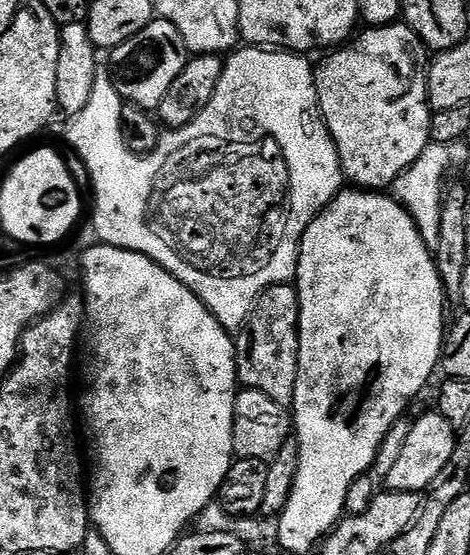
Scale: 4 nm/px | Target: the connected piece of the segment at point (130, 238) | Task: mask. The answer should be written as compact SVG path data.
M243 46L232 51L226 57L221 82L217 82L217 90L213 98L209 98L209 106L205 106L205 110L201 110L201 114L197 114L197 118L193 118L193 122L189 122L183 128L186 132L205 132L205 136L189 136L189 142L179 142L177 152L164 159L159 172L151 172L150 155L129 150L127 143L123 141L123 109L117 106L121 97L111 82L111 69L106 63L100 62L97 66L93 94L89 94L89 103L86 104L85 110L81 110L81 114L70 121L71 129L67 132L67 140L75 147L76 154L83 159L83 164L91 175L91 188L95 191L95 232L99 235L96 237L104 244L145 254L150 260L157 262L166 272L173 274L173 278L177 278L189 290L193 290L193 294L197 294L197 298L201 298L203 305L215 315L217 322L221 322L221 326L232 334L238 333L246 325L247 317L255 307L255 301L265 289L274 284L290 284L294 281L299 261L299 243L305 230L313 222L315 215L323 211L328 202L339 195L345 184L339 151L319 109L315 68L307 60L310 59L303 54L258 46Z

